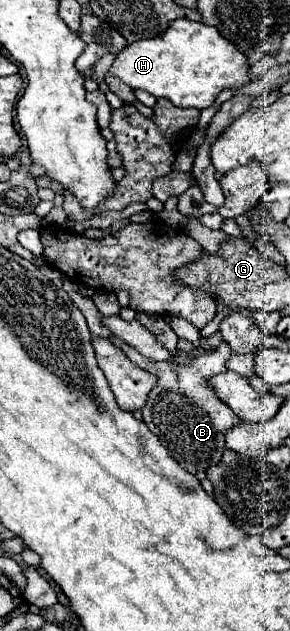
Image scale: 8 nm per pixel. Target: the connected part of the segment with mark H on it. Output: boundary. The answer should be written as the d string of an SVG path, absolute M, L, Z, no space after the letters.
M175 19L163 35L127 45L115 57L109 73L131 89L143 89L183 109L207 109L225 87L241 87L249 81L247 59L215 27L189 19Z

